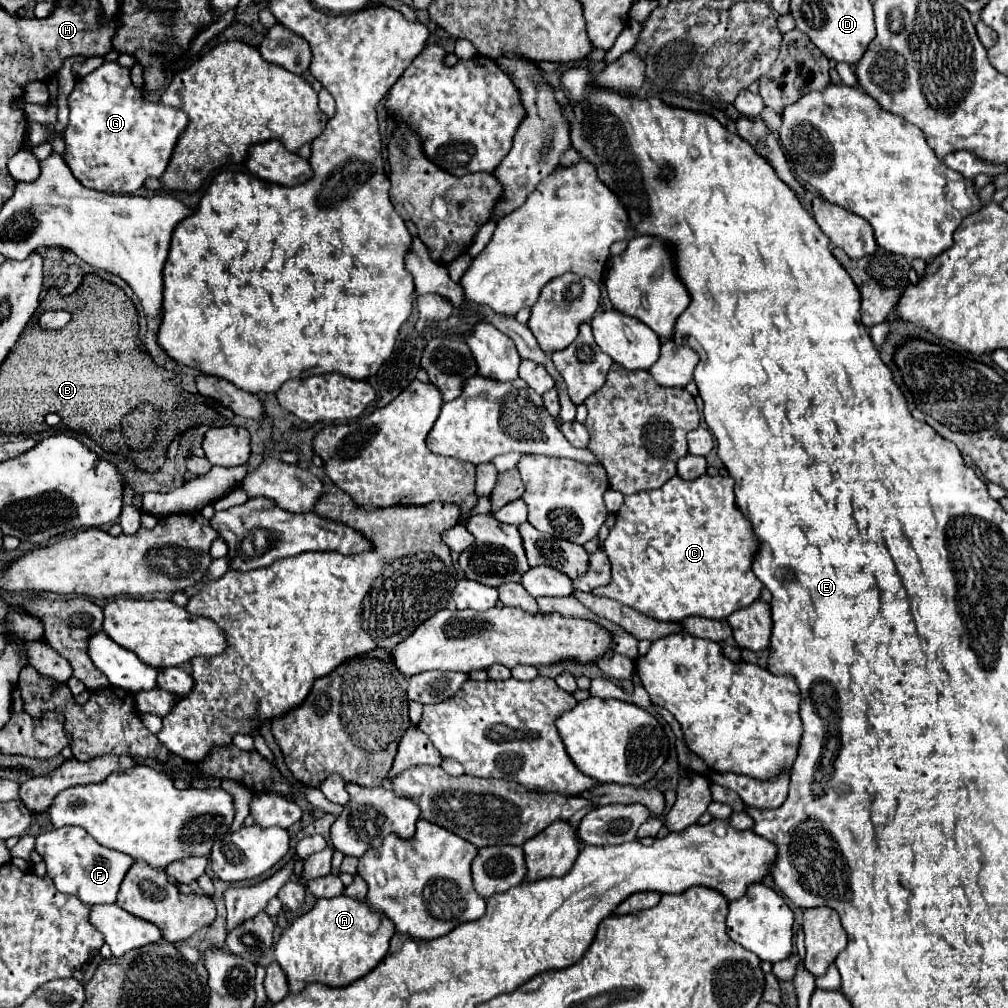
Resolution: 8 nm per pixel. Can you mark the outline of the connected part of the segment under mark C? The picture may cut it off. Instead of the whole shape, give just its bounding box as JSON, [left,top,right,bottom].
[593,474,763,622]

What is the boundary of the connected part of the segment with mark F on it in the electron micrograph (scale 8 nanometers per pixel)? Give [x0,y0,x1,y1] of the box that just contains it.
[34,826,135,904]

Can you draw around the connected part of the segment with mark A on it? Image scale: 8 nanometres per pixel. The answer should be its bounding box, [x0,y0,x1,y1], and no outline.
[275,894,393,994]

